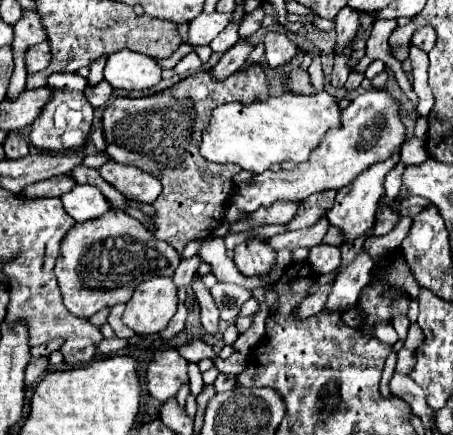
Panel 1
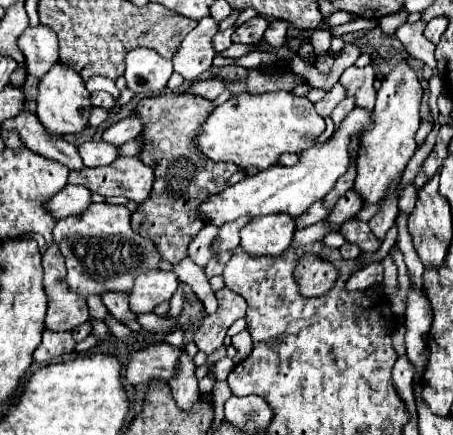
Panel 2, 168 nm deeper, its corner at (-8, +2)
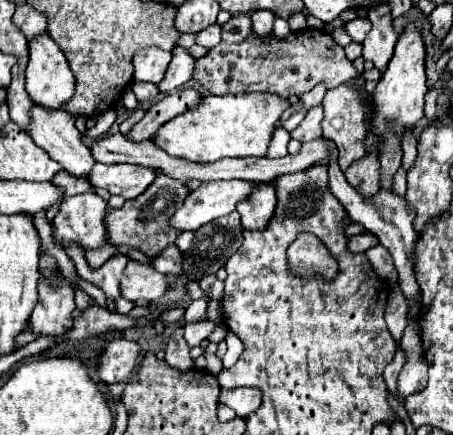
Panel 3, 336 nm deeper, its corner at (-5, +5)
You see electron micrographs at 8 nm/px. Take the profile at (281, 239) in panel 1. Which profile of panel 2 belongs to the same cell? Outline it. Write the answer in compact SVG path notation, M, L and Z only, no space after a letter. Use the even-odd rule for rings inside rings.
M350 190L348 194L344 194L344 198L340 198L340 202L338 202L338 204L334 206L334 210L324 218L324 222L342 226L346 220L354 218L360 210L362 210L362 206L360 206L360 196Z

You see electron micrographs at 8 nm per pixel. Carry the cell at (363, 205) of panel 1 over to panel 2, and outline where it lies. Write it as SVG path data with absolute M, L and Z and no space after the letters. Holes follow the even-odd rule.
M406 62L396 64L396 68L382 80L374 106L374 128L362 136L362 148L356 158L356 180L352 190L362 198L364 206L378 204L388 188L400 180L408 160L414 156L414 134L420 126L420 98L422 86Z

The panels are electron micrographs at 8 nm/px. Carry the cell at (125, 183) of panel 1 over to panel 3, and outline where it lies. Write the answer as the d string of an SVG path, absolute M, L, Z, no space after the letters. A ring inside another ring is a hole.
M95 163L93 171L89 173L89 183L91 187L103 187L111 195L121 195L123 199L135 199L141 195L153 181L155 181L155 171L145 169L145 167L133 167L127 163L117 163L117 165L103 165Z

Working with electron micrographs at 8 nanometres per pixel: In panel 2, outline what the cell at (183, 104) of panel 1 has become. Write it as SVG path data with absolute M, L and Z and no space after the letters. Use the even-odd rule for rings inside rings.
M188 92L142 98L134 108L134 114L140 116L144 124L140 134L144 144L138 158L146 166L156 168L156 182L152 188L152 198L138 204L138 210L132 216L132 228L146 238L152 238L160 250L160 256L172 264L178 264L188 256L188 244L206 226L206 222L200 218L200 204L228 188L230 176L238 170L238 166L232 162L214 164L198 150L196 136L214 108L216 106L212 100Z

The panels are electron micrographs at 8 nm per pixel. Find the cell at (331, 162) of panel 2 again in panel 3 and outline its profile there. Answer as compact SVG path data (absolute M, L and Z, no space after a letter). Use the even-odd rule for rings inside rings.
M239 179L203 183L185 197L183 205L169 219L169 225L177 231L197 231L205 223L229 215L253 187L255 183L241 183Z

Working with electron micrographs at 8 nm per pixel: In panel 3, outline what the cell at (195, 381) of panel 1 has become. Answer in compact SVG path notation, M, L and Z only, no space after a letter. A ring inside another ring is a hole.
M205 321L205 323L197 323L197 325L185 325L185 341L191 347L197 347L203 339L207 339L207 335L215 329L213 321Z

